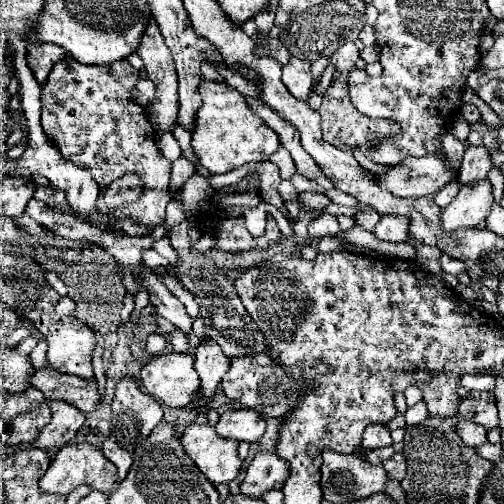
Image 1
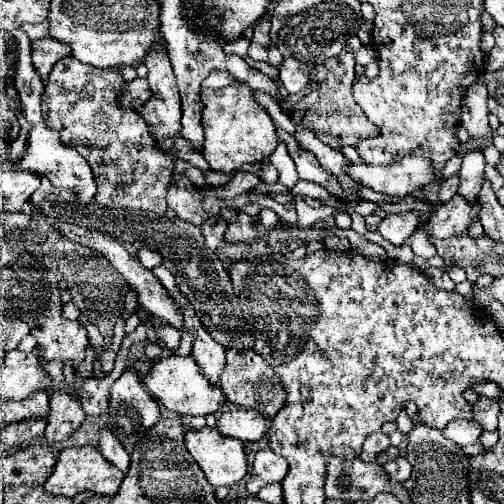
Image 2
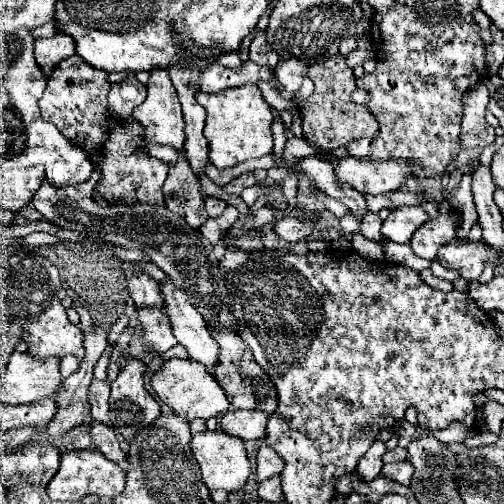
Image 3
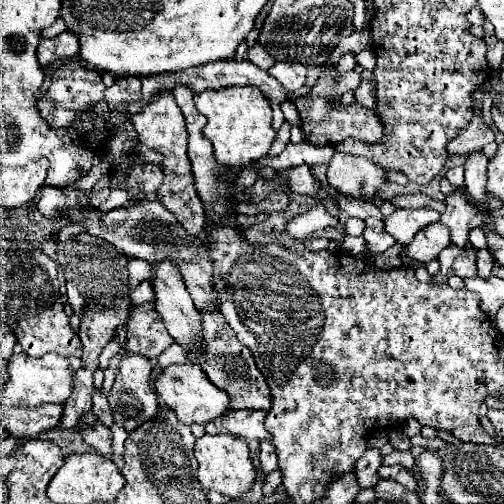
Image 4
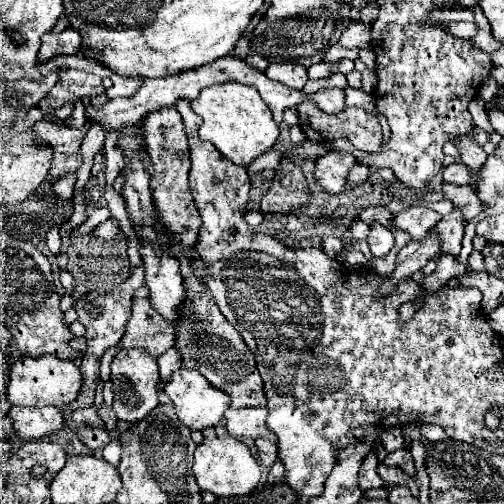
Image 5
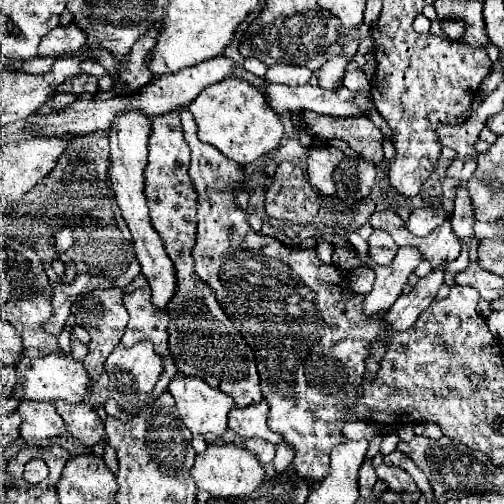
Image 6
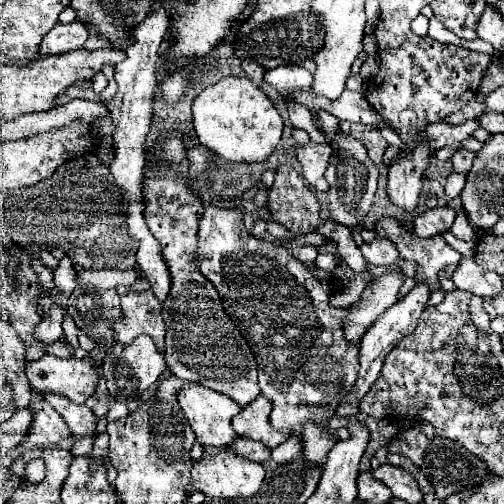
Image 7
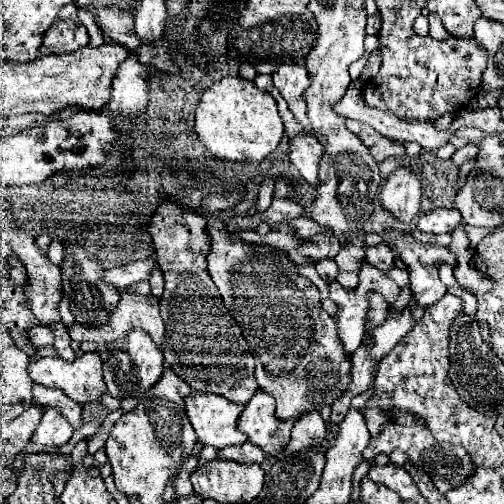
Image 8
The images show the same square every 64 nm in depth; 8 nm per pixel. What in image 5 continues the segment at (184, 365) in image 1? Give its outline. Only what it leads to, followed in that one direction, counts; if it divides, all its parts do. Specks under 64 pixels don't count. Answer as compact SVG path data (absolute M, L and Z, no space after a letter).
M178 368L170 382L164 382L160 386L160 390L172 400L178 418L190 428L190 430L204 430L208 426L218 426L224 420L224 412L230 406L230 398L220 392L218 388L212 388L212 384L208 384L208 380L204 380L204 376L200 376L200 372L196 370L188 370L188 368Z

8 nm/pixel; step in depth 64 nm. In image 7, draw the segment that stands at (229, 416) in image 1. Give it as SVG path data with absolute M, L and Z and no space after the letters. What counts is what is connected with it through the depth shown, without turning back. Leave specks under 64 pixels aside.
M258 396L252 404L248 404L246 408L242 408L234 418L232 418L232 426L234 432L238 436L244 438L252 438L252 440L260 440L270 448L276 448L278 444L282 444L284 440L288 440L288 432L278 432L270 426L270 410L272 404L268 398Z

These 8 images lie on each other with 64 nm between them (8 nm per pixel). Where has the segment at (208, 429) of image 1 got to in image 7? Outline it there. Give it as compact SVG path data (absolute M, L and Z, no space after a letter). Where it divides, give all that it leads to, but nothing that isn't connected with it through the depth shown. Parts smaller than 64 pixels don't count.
M228 448L220 450L214 456L202 456L192 466L192 488L204 492L212 498L248 498L254 496L264 480L264 468L252 460L244 460L244 456L236 456L228 452Z

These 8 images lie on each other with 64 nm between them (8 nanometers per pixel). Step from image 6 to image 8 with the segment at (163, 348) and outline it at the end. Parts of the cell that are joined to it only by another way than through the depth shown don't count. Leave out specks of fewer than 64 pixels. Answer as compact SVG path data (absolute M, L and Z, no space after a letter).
M124 292L120 302L118 302L118 308L112 312L110 320L104 324L104 326L88 326L88 324L82 324L82 322L74 322L70 328L68 328L68 334L72 340L76 342L84 342L84 340L90 340L90 342L112 342L112 340L120 340L124 336L128 336L130 330L134 328L142 328L150 334L150 338L156 342L156 346L162 346L162 340L164 340L164 322L160 318L160 298L148 294L148 296L140 296L140 294L130 294L130 292Z

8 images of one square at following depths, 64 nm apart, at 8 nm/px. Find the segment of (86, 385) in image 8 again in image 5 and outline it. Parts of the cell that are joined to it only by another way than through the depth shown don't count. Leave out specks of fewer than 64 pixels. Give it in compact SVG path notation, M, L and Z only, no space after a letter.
M18 356L12 364L12 380L6 390L6 400L10 406L56 406L66 408L76 400L80 390L80 368L72 360L62 360L58 356Z

